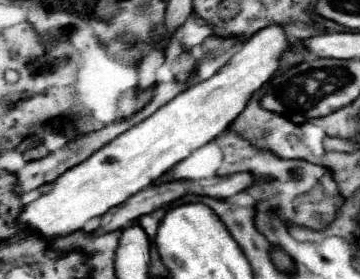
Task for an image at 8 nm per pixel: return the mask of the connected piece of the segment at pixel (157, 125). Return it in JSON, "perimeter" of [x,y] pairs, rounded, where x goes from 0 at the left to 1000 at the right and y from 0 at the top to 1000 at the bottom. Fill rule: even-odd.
{"perimeter":[[[747,90],[725,111],[714,111],[697,140],[686,140],[669,161],[669,176],[586,283],[558,290],[558,297],[525,312],[519,326],[497,333],[481,362],[453,376],[436,405],[425,405],[403,434],[369,448],[358,470],[336,477],[325,498],[314,498],[275,541],[264,541],[231,584],[186,606],[164,642],[153,642],[142,685],[108,699],[97,720],[69,735],[69,749],[53,771],[53,792],[69,792],[92,828],[103,828],[136,857],[175,849],[214,821],[231,821],[253,785],[292,771],[308,742],[336,735],[364,699],[425,663],[453,620],[481,606],[497,577],[519,570],[542,534],[575,520],[581,505],[608,491],[619,470],[631,470],[636,448],[675,405],[675,391],[686,384],[703,333],[714,333],[775,254],[775,219],[797,183],[803,183],[803,140],[781,90]]]}

